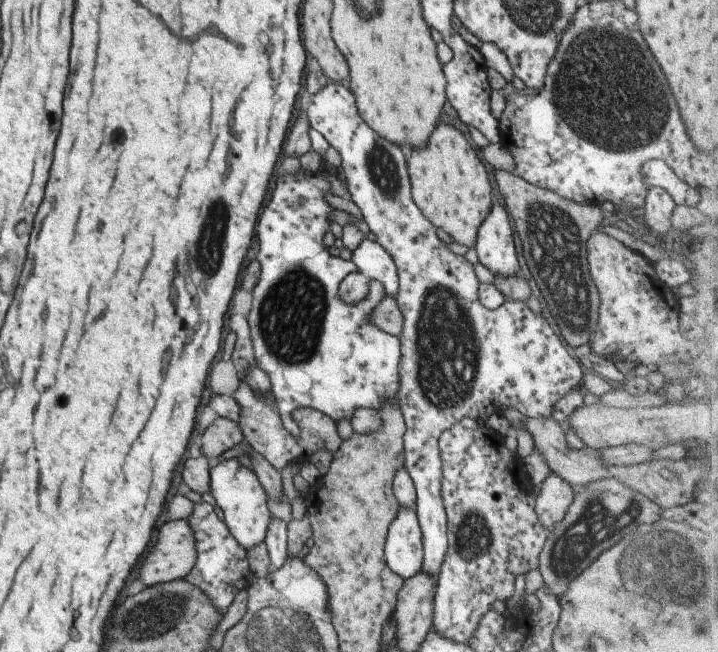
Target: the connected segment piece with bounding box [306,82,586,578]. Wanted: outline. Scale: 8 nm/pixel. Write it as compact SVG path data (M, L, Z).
M328 82L325 88L320 90L314 96L311 96L309 108L306 111L309 116L309 123L312 128L315 128L326 138L329 146L333 146L342 158L341 168L344 170L345 181L347 182L347 189L349 194L347 197L354 201L354 204L360 208L363 220L366 221L372 234L376 236L378 244L388 252L392 260L397 266L397 273L399 278L399 287L396 295L396 302L403 316L403 331L399 336L401 340L401 357L399 362L399 392L397 398L399 399L399 407L403 412L405 420L405 433L403 434L403 445L405 454L405 464L409 475L415 484L415 491L417 499L415 500L415 509L417 510L417 517L423 534L423 566L421 571L426 571L429 575L438 578L440 567L444 562L445 554L447 551L447 514L441 495L441 484L443 479L443 468L441 459L441 450L439 449L440 435L454 425L460 423L464 417L472 417L481 423L485 423L486 419L492 414L501 413L506 408L516 408L526 417L550 417L553 414L554 405L565 395L572 391L572 388L582 385L583 377L585 375L584 368L582 367L579 359L574 358L568 348L564 347L564 342L554 332L554 328L550 326L550 322L542 315L542 313L534 313L526 301L507 300L494 310L487 309L481 305L479 299L479 282L476 274L474 273L474 265L470 263L464 255L458 255L452 252L446 243L442 242L436 235L436 227L422 214L422 211L416 206L411 193L411 180L409 179L409 172L407 171L407 160L400 149L400 145L394 144L392 141L386 140L373 131L366 124L366 121L359 113L357 102L352 96L352 92L348 90L345 83Z

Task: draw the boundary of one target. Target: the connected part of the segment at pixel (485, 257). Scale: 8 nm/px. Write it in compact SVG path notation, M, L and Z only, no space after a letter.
M496 203L480 225L474 244L479 262L494 275L519 275L520 264L514 245L514 227L505 206Z

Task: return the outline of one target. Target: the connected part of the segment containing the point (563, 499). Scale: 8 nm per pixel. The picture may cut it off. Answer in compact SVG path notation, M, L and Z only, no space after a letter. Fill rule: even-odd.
M554 474L544 480L535 499L535 511L544 528L551 531L566 516L574 491L564 479Z

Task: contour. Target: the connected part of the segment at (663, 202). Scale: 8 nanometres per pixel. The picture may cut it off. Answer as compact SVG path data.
M662 187L649 188L644 203L645 222L656 235L664 237L666 233L674 232L671 226L676 203L672 196Z

